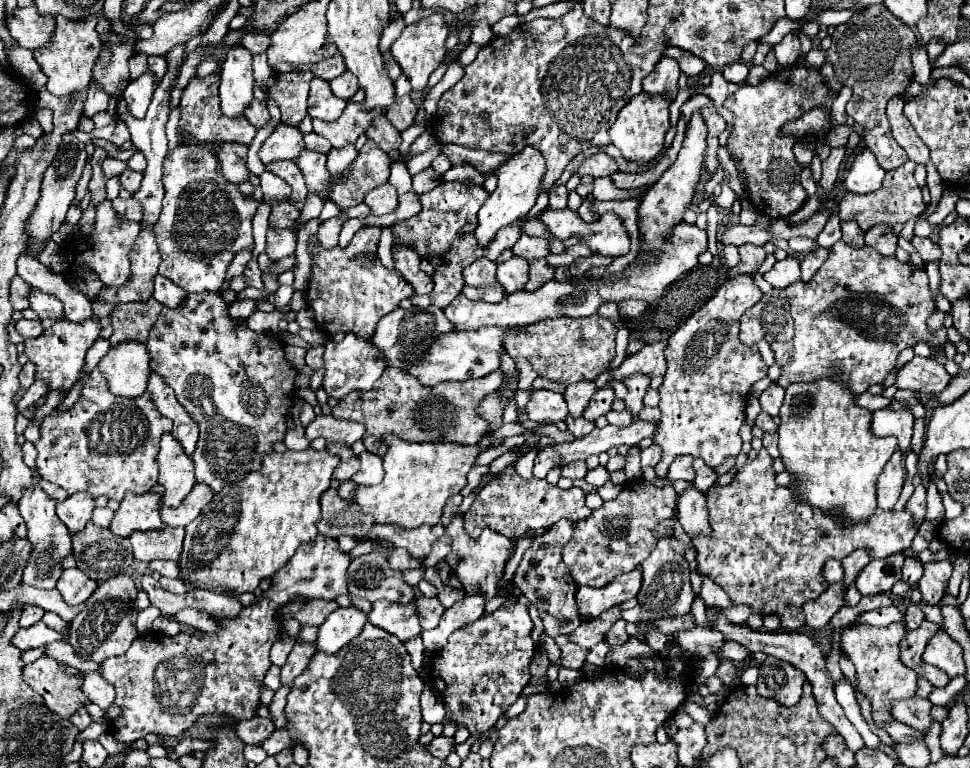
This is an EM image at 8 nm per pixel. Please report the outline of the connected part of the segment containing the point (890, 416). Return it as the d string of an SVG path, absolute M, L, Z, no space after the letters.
M876 410L872 418L872 432L876 436L896 436L898 446L902 452L910 450L910 440L912 440L912 424L914 416L908 410Z

